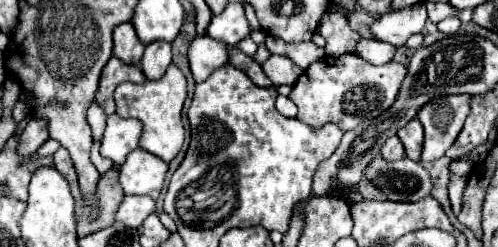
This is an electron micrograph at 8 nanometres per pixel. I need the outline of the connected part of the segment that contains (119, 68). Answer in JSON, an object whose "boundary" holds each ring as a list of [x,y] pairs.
{"boundary":[[[112,56],[102,70],[100,84],[98,84],[98,90],[96,90],[96,104],[100,108],[104,108],[106,114],[114,112],[114,98],[112,98],[114,88],[120,82],[126,82],[126,80],[128,82],[144,82],[146,76],[142,74],[142,70],[138,66],[126,64],[122,60],[118,60],[116,56]]]}

